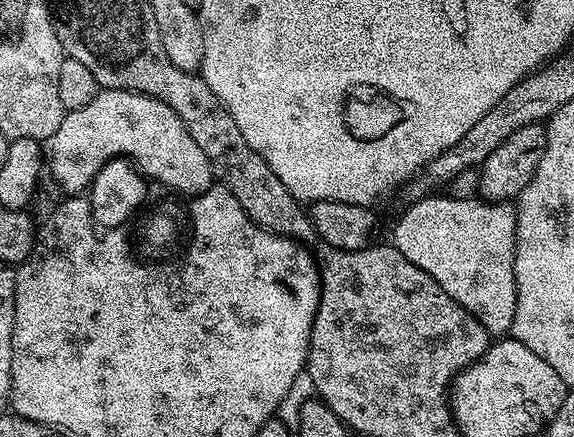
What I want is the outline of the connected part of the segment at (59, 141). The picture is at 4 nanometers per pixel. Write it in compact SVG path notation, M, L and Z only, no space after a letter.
M100 90L89 105L64 114L49 146L49 175L68 196L86 192L95 174L111 159L120 157L130 159L148 180L156 179L186 197L197 196L213 186L209 161L201 153L201 145L189 137L181 117L169 105L140 91Z

